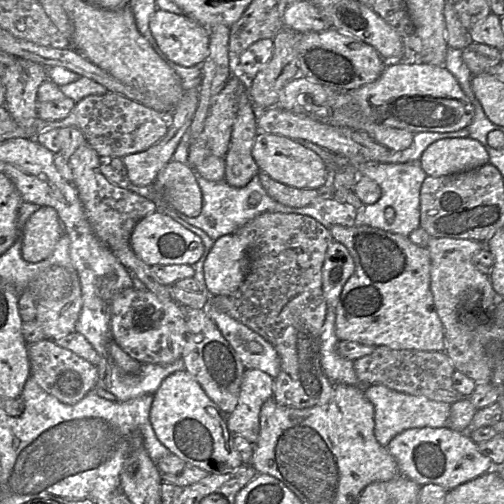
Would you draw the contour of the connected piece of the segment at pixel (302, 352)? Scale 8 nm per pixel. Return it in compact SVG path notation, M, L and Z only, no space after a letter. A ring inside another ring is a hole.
M265 212L234 234L248 252L248 273L235 293L213 296L212 306L246 325L274 346L280 358L280 371L274 379L273 398L277 404L304 409L328 403L334 395L334 383L321 367L320 335L327 314L322 289L322 267L327 249L334 241L329 229L309 216Z

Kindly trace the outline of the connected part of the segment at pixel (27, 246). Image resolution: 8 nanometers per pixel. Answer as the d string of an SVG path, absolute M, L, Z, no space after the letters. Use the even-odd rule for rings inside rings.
M41 206L24 226L21 248L23 259L30 263L46 259L62 235L62 223L56 210L50 206Z

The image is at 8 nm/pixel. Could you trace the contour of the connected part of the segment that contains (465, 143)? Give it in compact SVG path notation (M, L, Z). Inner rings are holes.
M470 137L444 138L429 145L423 152L419 162L428 176L439 177L483 166L489 163L489 154L482 143Z

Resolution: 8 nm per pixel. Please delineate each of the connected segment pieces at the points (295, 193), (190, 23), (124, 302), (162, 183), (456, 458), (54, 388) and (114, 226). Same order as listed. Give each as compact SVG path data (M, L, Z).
M264 172L258 173L261 185L277 202L290 207L305 207L319 198L321 189L300 189L277 182Z
M157 9L149 26L158 47L172 62L192 67L207 57L210 31L193 18Z
M135 287L125 289L111 302L113 340L140 363L170 364L182 356L186 339L184 310L174 300L161 300L153 292Z
M171 160L158 173L152 185L177 213L197 217L202 209L202 193L197 176L188 164Z
M448 427L407 429L396 435L389 442L387 449L396 460L400 473L420 486L436 484L444 487L446 490L451 490L487 473L494 466L491 459L479 451L478 445L471 439L469 433Z
M44 338L28 345L28 356L31 376L35 382L62 403L76 404L97 387L99 377L97 367L50 339Z
M88 143L81 145L68 159L86 218L96 237L113 250L129 244L130 235L136 224L144 217L157 211L157 206L149 199L126 188L107 181L100 171L102 160Z

